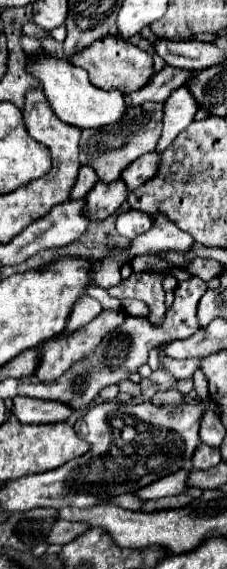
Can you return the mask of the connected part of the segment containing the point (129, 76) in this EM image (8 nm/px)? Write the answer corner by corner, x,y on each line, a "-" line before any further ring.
106,35
106,39
98,39
98,43
92,43
90,47
86,47
86,51
80,51
70,61
74,65
86,69
92,85
96,85
98,89
104,89
104,91
118,89
124,95
138,91
154,75
154,59
148,51
144,51
128,41
122,41
120,37
112,37
112,35

